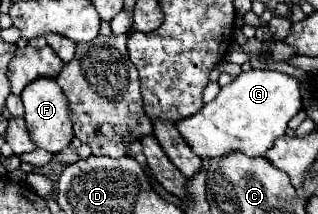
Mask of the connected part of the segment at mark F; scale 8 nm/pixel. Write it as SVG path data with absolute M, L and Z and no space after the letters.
M37 79L35 83L29 83L23 93L21 93L23 105L25 105L25 123L27 123L27 131L29 137L33 139L33 143L39 149L49 151L51 155L61 153L73 139L73 127L69 121L69 103L63 97L61 87L57 85L55 79Z

